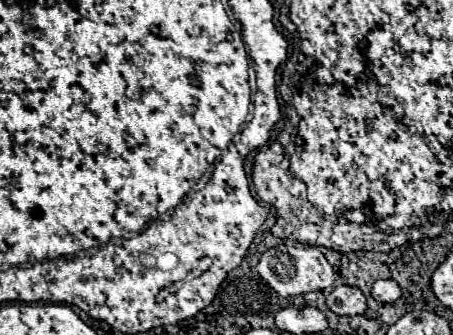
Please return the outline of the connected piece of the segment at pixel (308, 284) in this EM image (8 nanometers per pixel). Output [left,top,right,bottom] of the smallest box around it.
[257,245,335,297]

